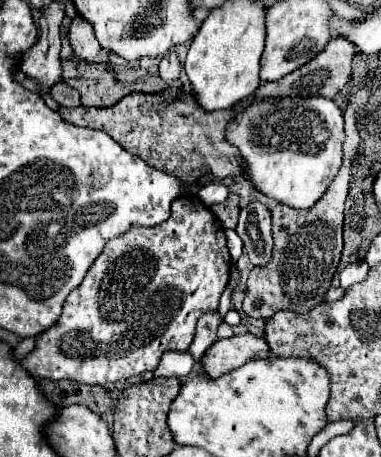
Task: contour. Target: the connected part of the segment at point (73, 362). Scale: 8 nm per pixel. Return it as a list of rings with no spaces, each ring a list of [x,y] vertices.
[[[196,196],[176,198],[174,206],[172,206],[172,216],[166,222],[162,222],[160,226],[132,228],[126,234],[122,234],[122,236],[118,236],[118,238],[114,238],[106,244],[106,250],[102,250],[98,260],[94,260],[94,264],[90,266],[82,284],[66,298],[64,310],[62,310],[62,316],[58,318],[58,322],[54,326],[50,326],[46,332],[36,336],[36,348],[24,360],[20,360],[20,364],[34,378],[50,378],[50,380],[68,378],[68,380],[76,380],[76,382],[84,382],[84,384],[102,384],[102,386],[108,386],[108,384],[118,382],[118,380],[126,380],[130,376],[138,376],[146,370],[156,370],[164,352],[170,352],[170,350],[184,352],[184,350],[188,350],[188,346],[192,344],[194,332],[196,332],[198,318],[206,312],[218,310],[220,296],[222,296],[228,280],[230,280],[230,254],[228,254],[228,248],[226,248],[226,236],[224,236],[222,224],[214,218],[214,214]]]

